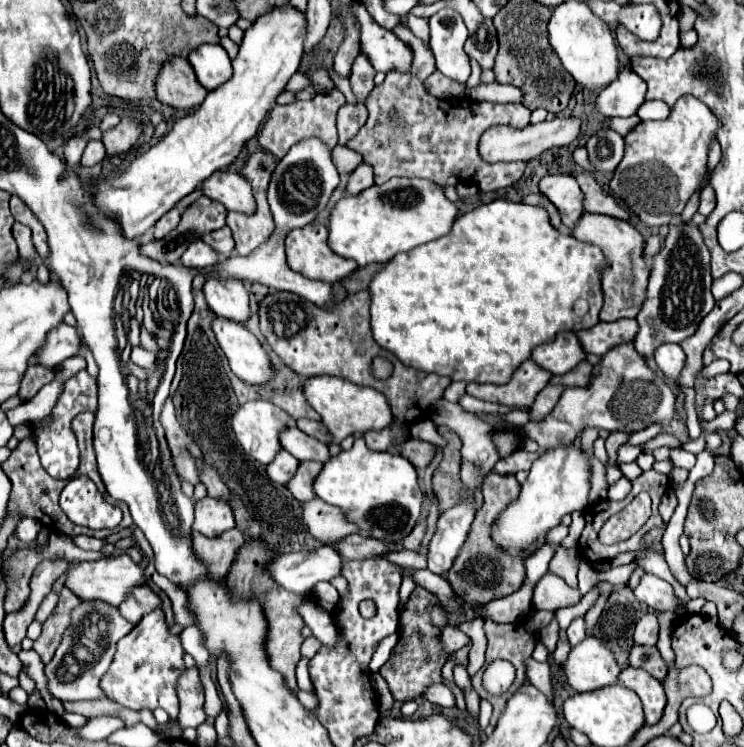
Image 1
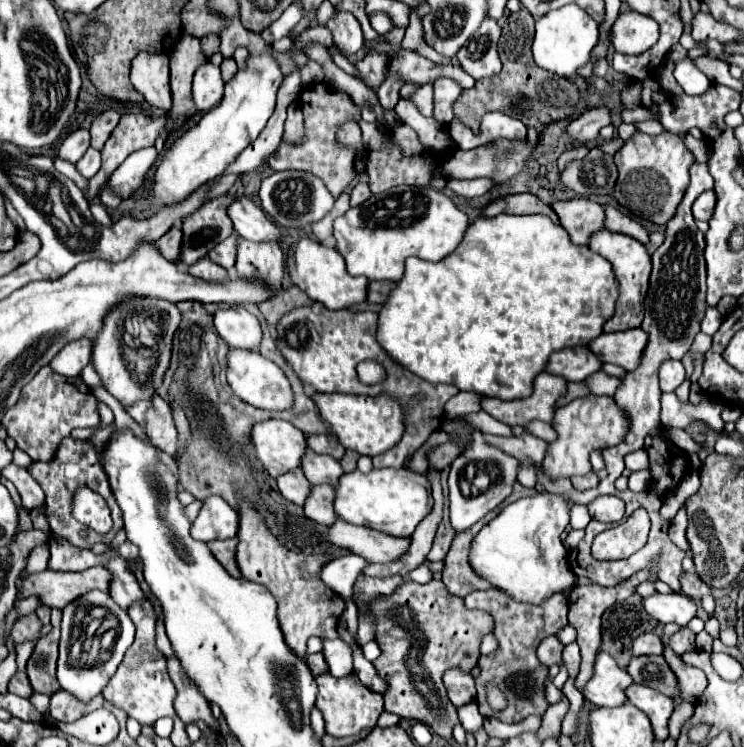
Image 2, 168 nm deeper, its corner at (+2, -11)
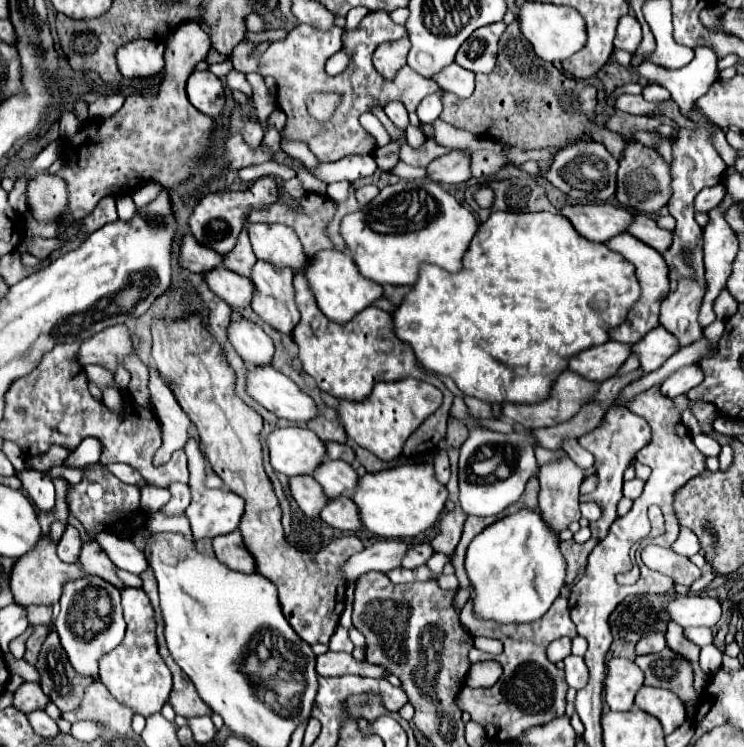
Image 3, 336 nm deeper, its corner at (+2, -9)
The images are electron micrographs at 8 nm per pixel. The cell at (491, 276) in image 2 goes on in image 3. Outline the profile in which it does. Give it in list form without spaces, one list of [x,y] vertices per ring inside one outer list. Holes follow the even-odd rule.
[[[495,211],[488,217],[488,221],[484,221],[480,225],[480,229],[476,231],[468,251],[464,253],[460,271],[450,273],[446,269],[426,265],[426,263],[420,267],[418,281],[412,285],[412,291],[402,299],[402,303],[394,309],[392,321],[394,321],[396,337],[402,343],[412,347],[418,363],[424,365],[428,371],[450,377],[464,395],[482,399],[486,403],[504,403],[504,401],[510,401],[510,403],[538,403],[544,397],[548,397],[554,379],[566,369],[566,359],[570,355],[576,355],[576,353],[580,353],[588,347],[602,345],[602,343],[608,341],[608,329],[620,325],[626,319],[628,309],[638,299],[638,293],[640,293],[640,287],[638,287],[638,281],[634,277],[632,263],[624,261],[622,255],[610,251],[602,243],[586,241],[582,235],[576,233],[576,229],[570,225],[570,221],[566,217],[562,217],[560,213],[552,215],[550,212]]]

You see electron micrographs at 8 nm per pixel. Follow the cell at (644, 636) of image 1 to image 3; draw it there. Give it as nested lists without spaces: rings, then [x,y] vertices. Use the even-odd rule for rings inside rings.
[[[648,633],[644,635],[636,645],[636,655],[648,655],[648,653],[660,653],[666,647],[662,633]]]

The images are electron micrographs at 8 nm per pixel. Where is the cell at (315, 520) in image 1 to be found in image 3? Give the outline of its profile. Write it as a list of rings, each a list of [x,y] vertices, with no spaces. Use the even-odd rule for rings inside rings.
[[[416,543],[416,545],[410,545],[406,549],[406,555],[402,557],[402,567],[406,569],[416,569],[418,565],[424,565],[426,559],[432,555],[432,547],[428,543]]]

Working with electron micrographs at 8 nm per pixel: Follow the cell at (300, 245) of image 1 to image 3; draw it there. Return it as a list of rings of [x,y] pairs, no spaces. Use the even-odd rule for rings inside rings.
[[[324,249],[318,251],[314,257],[308,259],[308,265],[304,269],[304,277],[310,285],[310,291],[316,297],[316,303],[320,311],[334,323],[346,323],[350,321],[356,313],[366,309],[372,301],[382,297],[382,287],[358,273],[358,267],[354,261],[336,249]]]

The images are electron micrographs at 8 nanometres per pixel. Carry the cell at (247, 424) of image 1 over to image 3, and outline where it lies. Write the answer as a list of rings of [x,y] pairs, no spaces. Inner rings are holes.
[[[278,427],[268,437],[270,463],[286,477],[312,473],[324,459],[324,443],[306,427]]]

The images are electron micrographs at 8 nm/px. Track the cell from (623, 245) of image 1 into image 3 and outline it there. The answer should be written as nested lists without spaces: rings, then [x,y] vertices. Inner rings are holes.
[[[620,233],[620,235],[612,237],[610,241],[606,241],[604,245],[608,249],[620,253],[626,261],[630,261],[636,267],[634,275],[638,277],[638,283],[640,283],[640,297],[632,305],[632,309],[628,311],[626,321],[608,331],[608,335],[610,335],[612,341],[620,341],[620,343],[628,343],[630,345],[632,341],[638,341],[638,337],[646,335],[650,329],[658,327],[658,305],[660,305],[662,293],[666,293],[666,285],[668,285],[668,281],[666,281],[666,263],[662,261],[662,255],[656,249],[652,249],[646,243],[638,241],[630,233]]]

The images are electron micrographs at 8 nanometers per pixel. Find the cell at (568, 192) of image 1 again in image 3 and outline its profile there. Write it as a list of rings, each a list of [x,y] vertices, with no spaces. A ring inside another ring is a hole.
[[[590,203],[590,205],[566,205],[560,211],[574,229],[594,243],[604,243],[610,237],[626,231],[634,213],[624,207],[614,207],[610,203]]]

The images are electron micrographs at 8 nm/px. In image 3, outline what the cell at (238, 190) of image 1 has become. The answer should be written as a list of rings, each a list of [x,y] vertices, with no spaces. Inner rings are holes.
[[[248,219],[244,221],[244,227],[248,229],[250,243],[258,259],[270,261],[274,267],[306,267],[302,243],[292,227],[282,223],[250,223]]]

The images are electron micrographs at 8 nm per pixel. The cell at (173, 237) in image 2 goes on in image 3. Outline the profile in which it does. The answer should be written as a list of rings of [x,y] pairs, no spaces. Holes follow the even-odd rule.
[[[186,233],[180,241],[180,255],[178,265],[192,271],[192,273],[206,273],[206,269],[214,269],[222,263],[222,255],[198,245],[190,233]]]

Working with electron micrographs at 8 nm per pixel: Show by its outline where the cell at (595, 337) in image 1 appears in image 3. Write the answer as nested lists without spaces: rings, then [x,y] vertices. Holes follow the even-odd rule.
[[[656,327],[648,331],[640,341],[630,345],[630,355],[636,355],[640,361],[640,369],[650,373],[658,369],[672,353],[678,351],[678,341],[666,333],[666,329]]]

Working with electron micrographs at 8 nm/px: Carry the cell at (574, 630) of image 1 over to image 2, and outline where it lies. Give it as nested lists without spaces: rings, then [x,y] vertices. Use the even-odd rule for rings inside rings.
[[[570,643],[564,647],[564,655],[562,655],[562,661],[568,669],[568,675],[570,677],[576,677],[578,675],[578,665],[580,665],[580,649],[576,643]]]

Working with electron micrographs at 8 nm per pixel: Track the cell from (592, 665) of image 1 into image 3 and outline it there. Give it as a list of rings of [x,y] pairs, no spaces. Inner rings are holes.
[[[614,657],[608,661],[608,689],[604,685],[604,699],[612,711],[628,711],[634,703],[636,691],[644,683],[644,673],[630,659]]]

